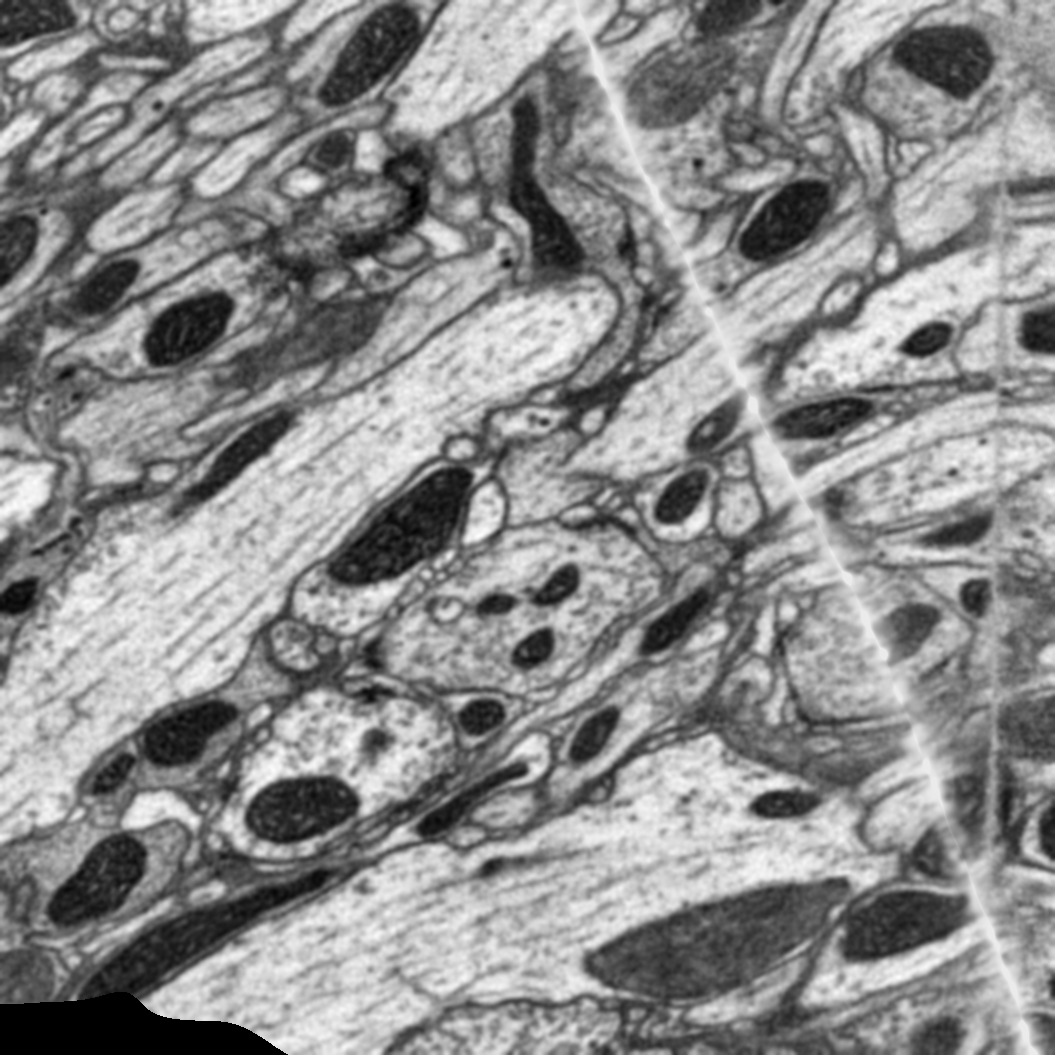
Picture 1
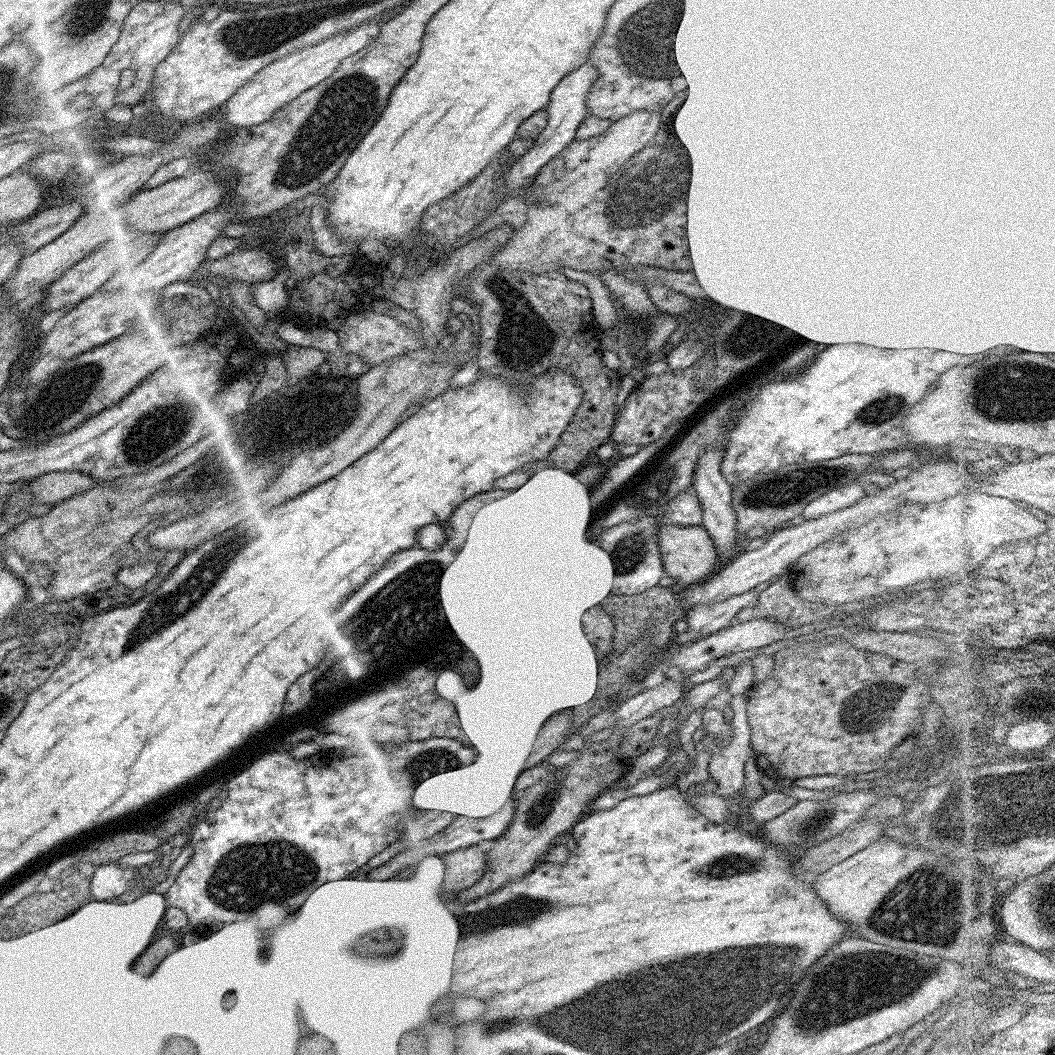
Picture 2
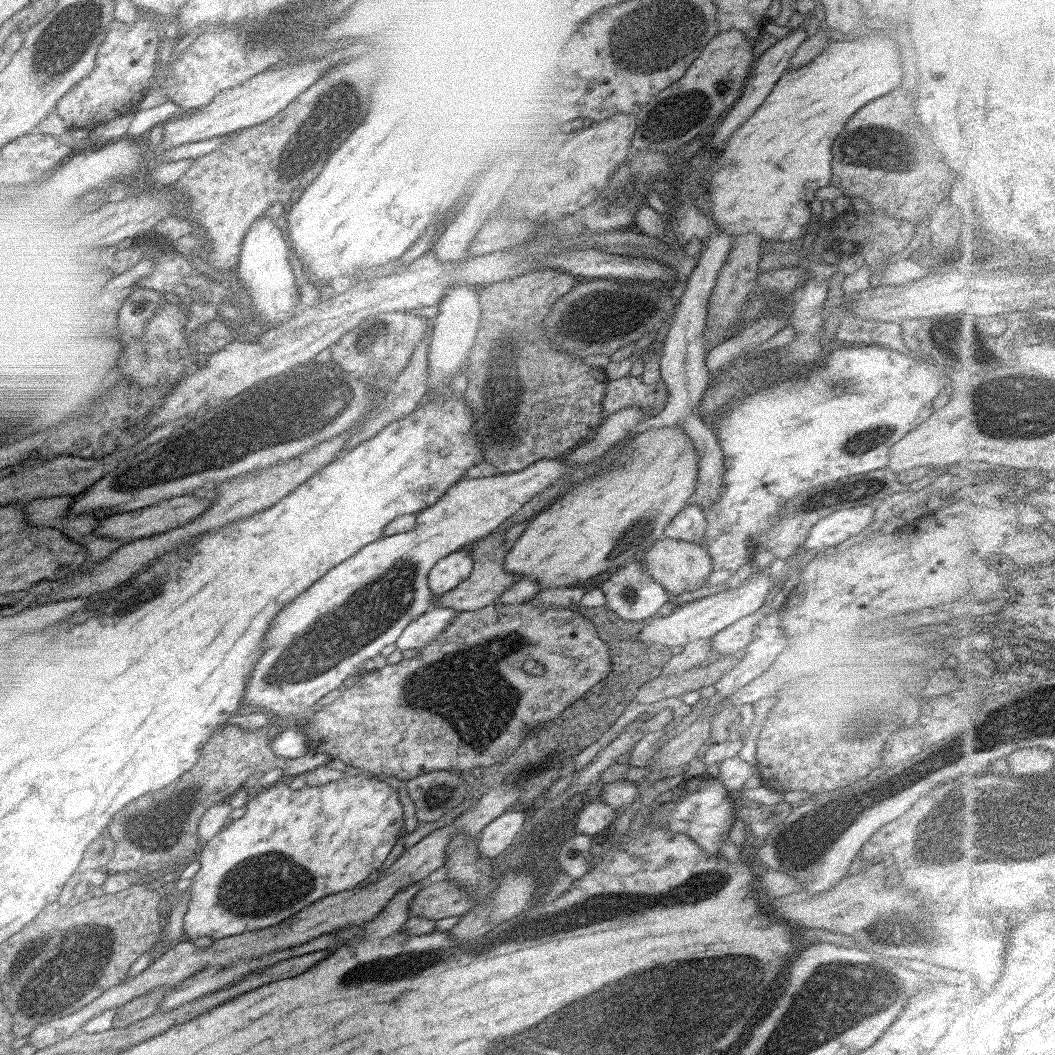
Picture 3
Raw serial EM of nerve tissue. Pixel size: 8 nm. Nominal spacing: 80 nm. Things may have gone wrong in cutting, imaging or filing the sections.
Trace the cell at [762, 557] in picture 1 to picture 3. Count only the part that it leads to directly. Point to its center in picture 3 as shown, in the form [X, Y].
[696, 654]

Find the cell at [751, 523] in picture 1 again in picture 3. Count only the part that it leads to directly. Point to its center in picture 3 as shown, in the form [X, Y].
[679, 567]

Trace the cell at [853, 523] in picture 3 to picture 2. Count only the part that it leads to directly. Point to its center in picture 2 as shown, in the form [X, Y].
[835, 500]

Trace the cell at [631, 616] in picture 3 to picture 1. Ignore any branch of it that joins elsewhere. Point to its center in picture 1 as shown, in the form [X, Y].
[677, 507]

